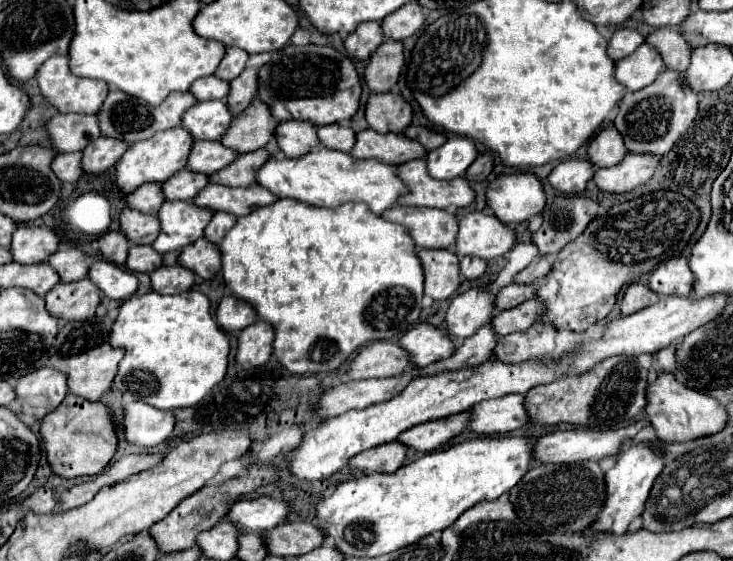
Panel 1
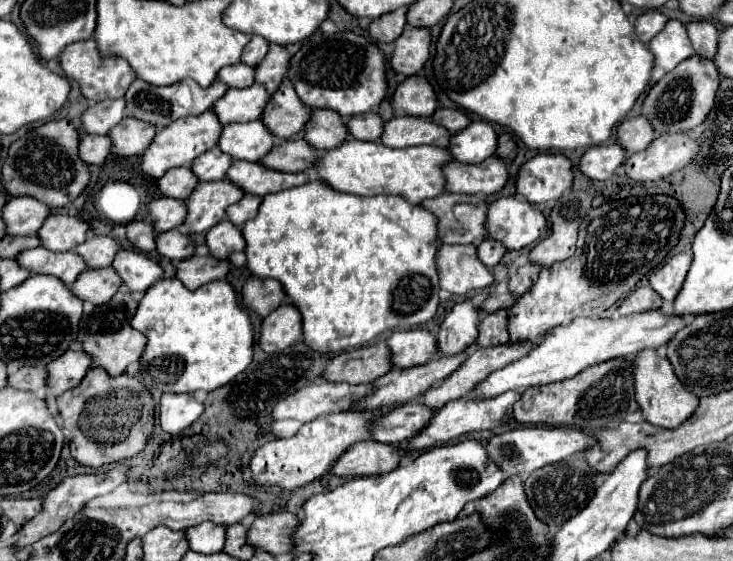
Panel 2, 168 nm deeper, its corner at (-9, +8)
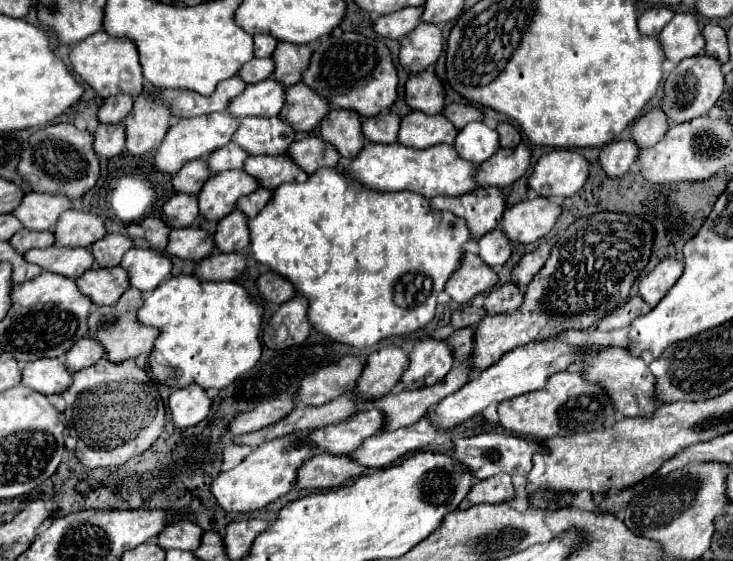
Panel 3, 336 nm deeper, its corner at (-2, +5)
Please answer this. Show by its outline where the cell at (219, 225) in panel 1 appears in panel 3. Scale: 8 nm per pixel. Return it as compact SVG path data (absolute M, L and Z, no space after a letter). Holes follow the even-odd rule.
M258 188L256 192L248 194L248 196L242 196L238 202L236 202L236 208L246 214L246 218L254 218L270 200L272 192L268 192L266 188Z

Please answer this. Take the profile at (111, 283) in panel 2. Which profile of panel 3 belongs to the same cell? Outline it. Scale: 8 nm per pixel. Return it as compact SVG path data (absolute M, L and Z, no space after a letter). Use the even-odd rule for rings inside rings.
M116 266L112 270L110 268L98 268L98 270L90 268L76 280L76 286L94 304L110 306L122 296L122 292L130 284L128 284L128 274L120 266Z

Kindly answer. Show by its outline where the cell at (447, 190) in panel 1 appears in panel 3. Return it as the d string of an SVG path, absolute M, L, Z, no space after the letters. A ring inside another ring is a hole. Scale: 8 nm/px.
M518 144L516 148L500 148L494 156L490 156L484 164L476 166L476 184L482 188L496 186L508 188L514 184L528 168L530 150L526 144Z

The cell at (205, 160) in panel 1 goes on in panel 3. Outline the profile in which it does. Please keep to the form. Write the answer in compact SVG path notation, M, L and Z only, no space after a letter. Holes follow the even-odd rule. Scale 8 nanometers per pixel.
M280 116L272 118L240 118L240 128L234 132L232 142L244 148L250 156L278 156L282 154L294 140L294 130L280 120Z

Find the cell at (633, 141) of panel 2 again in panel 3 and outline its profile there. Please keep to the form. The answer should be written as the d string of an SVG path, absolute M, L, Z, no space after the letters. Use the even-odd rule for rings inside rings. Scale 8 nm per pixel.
M652 108L630 126L630 140L638 148L650 148L664 138L668 130L666 114L660 108Z

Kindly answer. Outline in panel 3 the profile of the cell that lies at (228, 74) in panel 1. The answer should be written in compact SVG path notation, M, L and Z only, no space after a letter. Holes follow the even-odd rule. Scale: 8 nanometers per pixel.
M256 34L254 36L254 56L256 58L268 58L274 48L276 48L278 40L274 36L268 36L268 34Z

